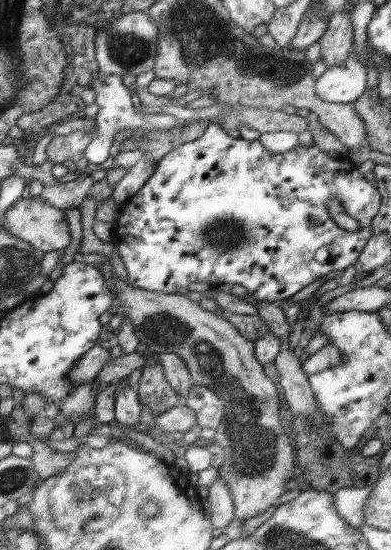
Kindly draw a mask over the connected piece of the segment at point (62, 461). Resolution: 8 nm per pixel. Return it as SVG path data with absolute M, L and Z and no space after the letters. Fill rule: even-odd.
M36 440L33 447L34 454L31 459L34 463L34 469L36 469L36 473L38 473L38 477L41 478L41 481L62 472L75 458L74 452L59 452L51 448L47 443L38 440Z

